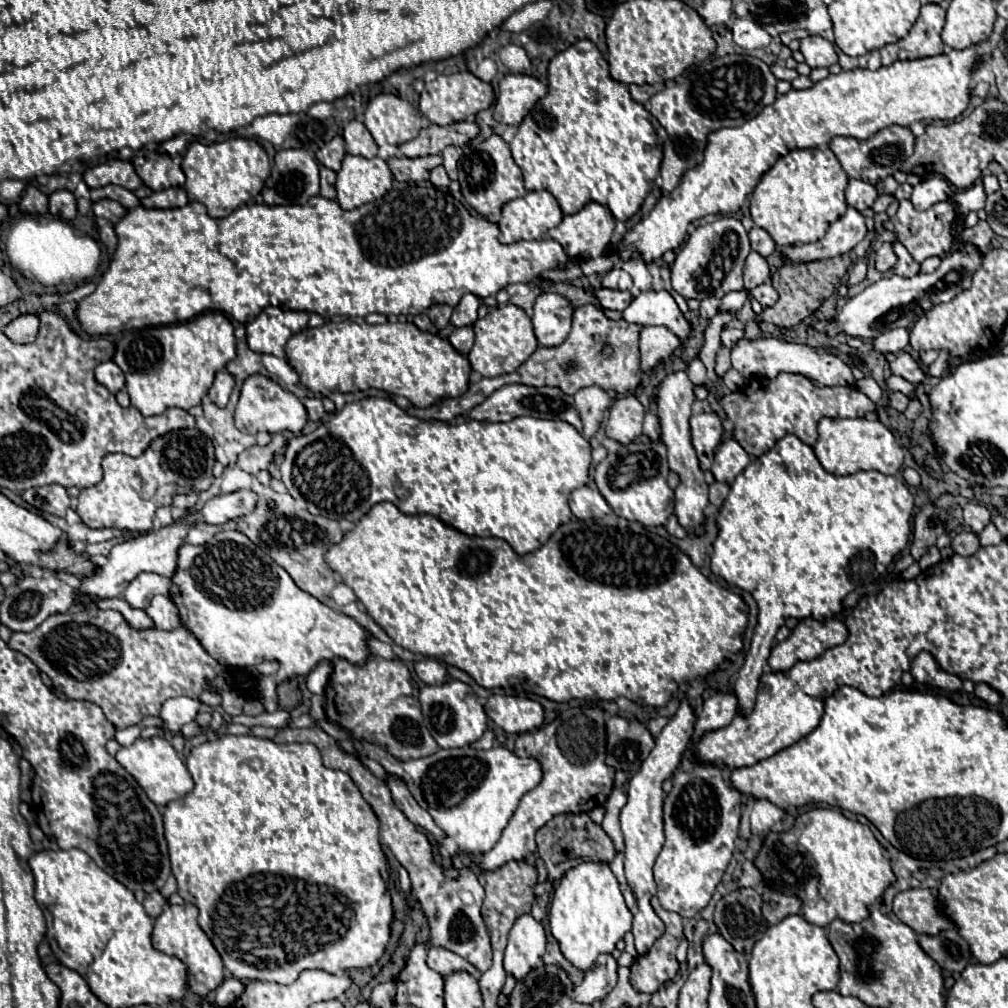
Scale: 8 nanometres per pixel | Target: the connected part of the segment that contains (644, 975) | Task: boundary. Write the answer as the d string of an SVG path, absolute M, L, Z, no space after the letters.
M653 897L651 905L659 919L665 923L663 935L655 941L655 945L635 959L631 965L629 981L641 993L655 993L661 985L677 975L679 963L675 959L675 949L683 939L683 919L677 913L665 911L659 905L659 899Z

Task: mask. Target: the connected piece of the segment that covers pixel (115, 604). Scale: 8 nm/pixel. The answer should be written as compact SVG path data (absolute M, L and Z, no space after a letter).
M103 599L103 601L91 603L91 605L99 607L99 609L115 609L115 611L119 611L119 613L127 619L127 623L129 623L131 627L135 627L135 629L153 627L153 621L147 617L145 611L139 611L139 609L129 607L123 599Z

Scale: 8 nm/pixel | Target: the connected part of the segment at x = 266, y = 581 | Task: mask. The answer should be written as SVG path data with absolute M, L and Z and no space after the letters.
M219 531L199 547L181 545L177 551L177 571L171 579L171 599L179 609L183 627L187 627L203 645L203 649L221 665L235 669L253 667L269 659L277 659L281 663L275 677L265 679L261 685L259 701L265 705L267 713L279 709L277 685L291 677L297 677L299 673L311 673L321 659L341 657L351 663L363 663L369 655L369 633L361 625L357 625L343 613L335 613L331 607L299 589L289 573L241 531Z

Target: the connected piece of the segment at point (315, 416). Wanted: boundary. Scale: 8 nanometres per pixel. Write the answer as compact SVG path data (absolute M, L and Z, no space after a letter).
M309 397L309 399L303 399L303 405L307 409L307 415L309 415L309 421L323 421L325 419L325 409L323 409L323 403L321 399L317 397Z

